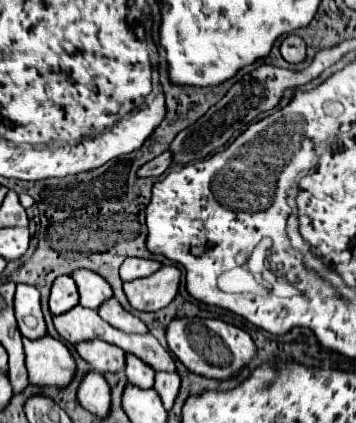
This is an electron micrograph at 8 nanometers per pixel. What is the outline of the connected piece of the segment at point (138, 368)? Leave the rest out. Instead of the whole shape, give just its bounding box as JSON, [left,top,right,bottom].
[127,354,155,388]

